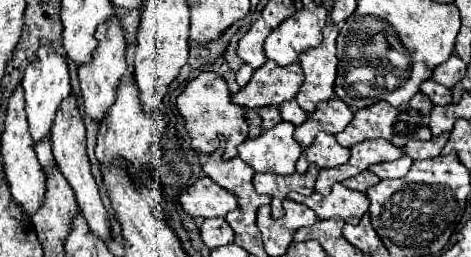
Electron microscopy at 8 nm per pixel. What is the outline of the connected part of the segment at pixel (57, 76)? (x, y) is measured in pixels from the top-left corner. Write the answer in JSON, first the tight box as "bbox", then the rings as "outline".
{"bbox":[21,47,71,145],"outline":[[[41,47],[37,51],[37,59],[35,63],[31,61],[25,69],[25,77],[21,81],[23,89],[25,89],[25,111],[27,111],[27,121],[29,121],[29,129],[33,135],[35,145],[51,135],[51,127],[53,127],[53,119],[55,119],[55,111],[59,109],[59,105],[63,103],[65,97],[71,95],[71,85],[69,85],[69,69],[67,69],[67,61],[57,55],[53,49],[49,47]]]}

